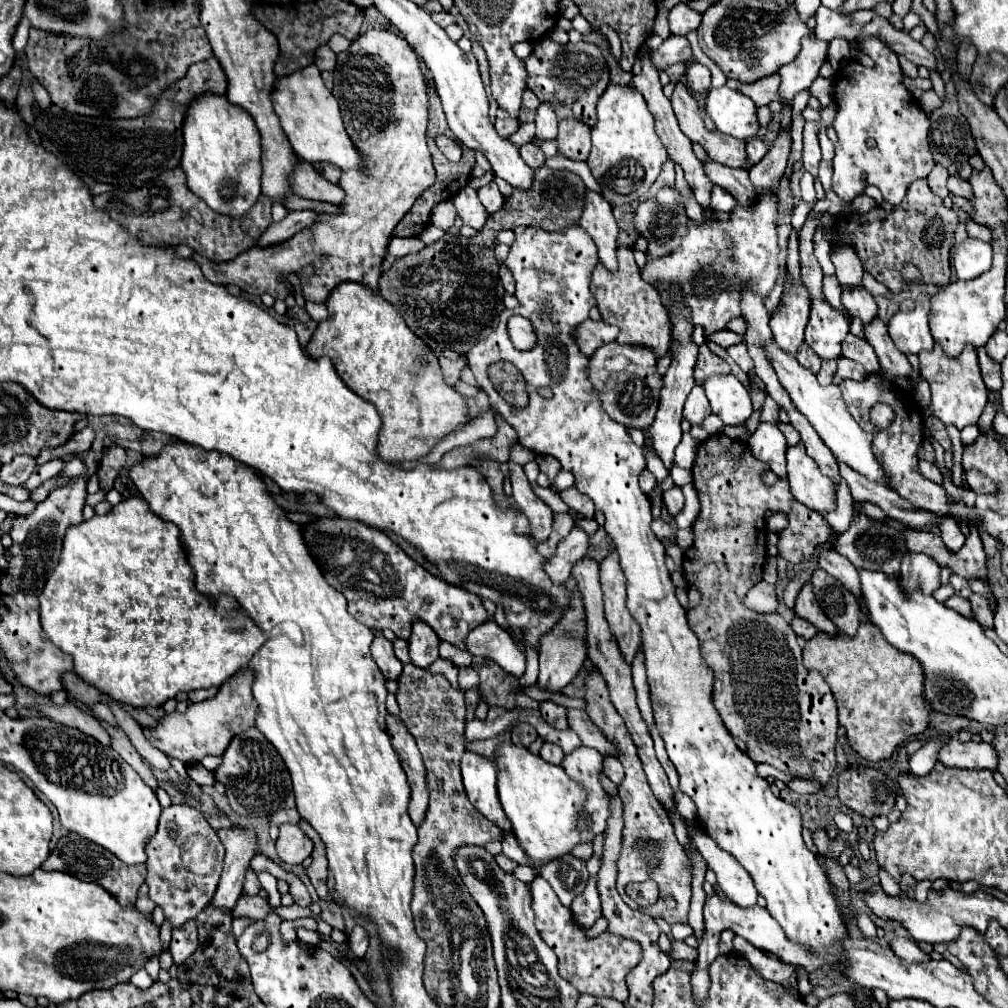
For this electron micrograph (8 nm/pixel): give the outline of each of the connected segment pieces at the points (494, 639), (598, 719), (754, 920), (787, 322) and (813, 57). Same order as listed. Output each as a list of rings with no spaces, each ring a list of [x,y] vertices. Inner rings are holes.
[[[484,602],[484,607],[490,614],[490,620],[482,626],[474,628],[468,638],[466,646],[472,656],[482,656],[492,662],[496,662],[506,674],[512,674],[514,678],[520,678],[526,670],[526,654],[514,644],[508,632],[504,632],[494,622],[496,606],[493,602]]]
[[[592,672],[586,678],[586,702],[588,702],[586,712],[590,714],[594,724],[598,728],[602,728],[602,732],[608,736],[608,740],[612,740],[616,744],[618,760],[622,762],[622,766],[626,770],[626,778],[618,786],[618,790],[620,790],[618,794],[620,794],[622,806],[624,806],[624,830],[622,830],[622,850],[620,850],[620,858],[618,858],[616,888],[630,908],[638,908],[638,910],[650,914],[652,918],[664,918],[668,924],[676,924],[676,922],[688,924],[688,910],[690,910],[690,898],[692,898],[690,858],[682,850],[682,846],[678,844],[678,840],[674,836],[674,826],[668,818],[668,812],[654,798],[654,794],[646,782],[642,762],[636,754],[636,746],[634,746],[634,742],[632,742],[624,722],[622,722],[622,716],[614,710],[610,698],[608,698],[608,688],[606,688],[606,682],[600,676],[600,672]],[[648,878],[660,886],[660,898],[656,904],[652,904],[646,910],[646,908],[636,906],[636,902],[632,902],[626,896],[625,888],[630,882],[642,882]],[[668,894],[676,898],[676,902],[678,902],[676,910],[666,910],[664,896],[668,896]]]
[[[716,894],[712,898],[706,898],[706,904],[704,904],[704,920],[706,920],[706,936],[702,940],[702,944],[698,946],[698,960],[696,960],[696,968],[694,968],[694,974],[692,974],[692,990],[694,990],[694,998],[696,1002],[706,1002],[706,992],[710,988],[710,976],[708,976],[708,966],[710,966],[710,954],[716,956],[718,954],[718,938],[720,938],[720,932],[722,930],[732,930],[734,934],[742,936],[744,940],[748,940],[750,944],[754,944],[756,948],[762,948],[774,956],[778,956],[780,960],[784,960],[786,964],[800,964],[804,966],[809,973],[809,981],[813,987],[830,987],[830,982],[822,980],[818,982],[814,976],[812,976],[812,970],[822,966],[826,962],[826,956],[818,956],[818,954],[812,954],[808,952],[804,946],[800,944],[794,944],[786,938],[784,930],[778,926],[778,922],[768,914],[766,908],[762,906],[754,906],[754,908],[740,908],[736,906],[732,900],[720,900]]]
[[[786,278],[784,308],[770,318],[770,328],[776,344],[790,356],[796,356],[804,342],[804,328],[808,324],[810,298],[800,280]]]
[[[808,36],[802,40],[802,52],[798,54],[798,58],[778,70],[782,78],[778,94],[782,100],[792,102],[798,92],[808,90],[812,86],[812,82],[818,78],[822,62],[826,60],[826,50],[828,44],[818,40],[816,36]]]

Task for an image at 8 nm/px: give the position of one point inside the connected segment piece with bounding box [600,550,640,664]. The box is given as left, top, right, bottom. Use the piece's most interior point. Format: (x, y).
(627, 632)

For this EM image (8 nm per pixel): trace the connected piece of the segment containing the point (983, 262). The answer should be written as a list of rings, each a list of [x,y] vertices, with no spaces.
[[[966,238],[954,250],[954,268],[958,280],[972,280],[992,266],[992,246],[976,238]]]

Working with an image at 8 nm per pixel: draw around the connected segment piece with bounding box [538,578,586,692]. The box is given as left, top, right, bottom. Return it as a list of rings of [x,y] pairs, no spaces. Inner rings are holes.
[[[570,578],[566,582],[566,586],[570,590],[574,590],[574,598],[572,598],[572,610],[564,614],[564,618],[558,622],[558,626],[554,626],[552,632],[542,636],[540,642],[540,676],[538,676],[538,686],[542,690],[548,692],[560,692],[564,686],[568,686],[576,674],[580,672],[584,660],[586,660],[586,620],[584,620],[584,604],[582,604],[582,596],[576,588],[574,578]]]

